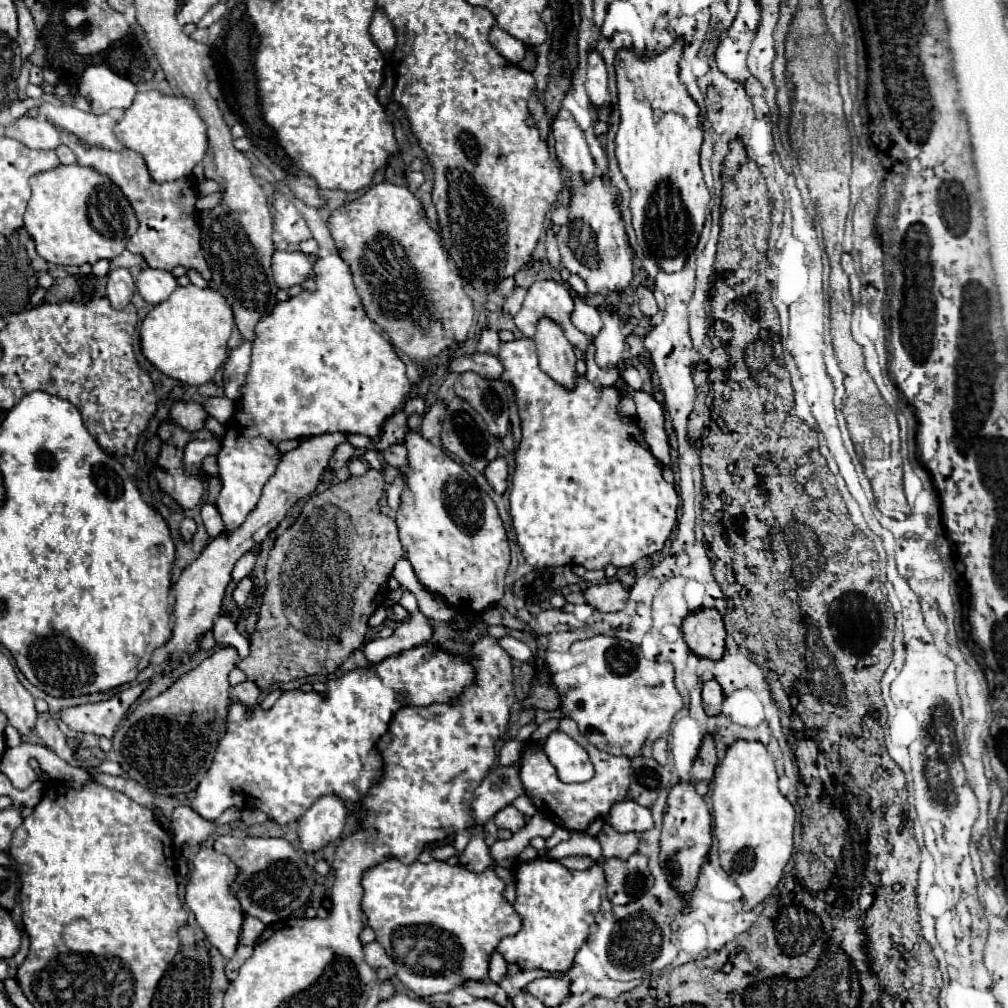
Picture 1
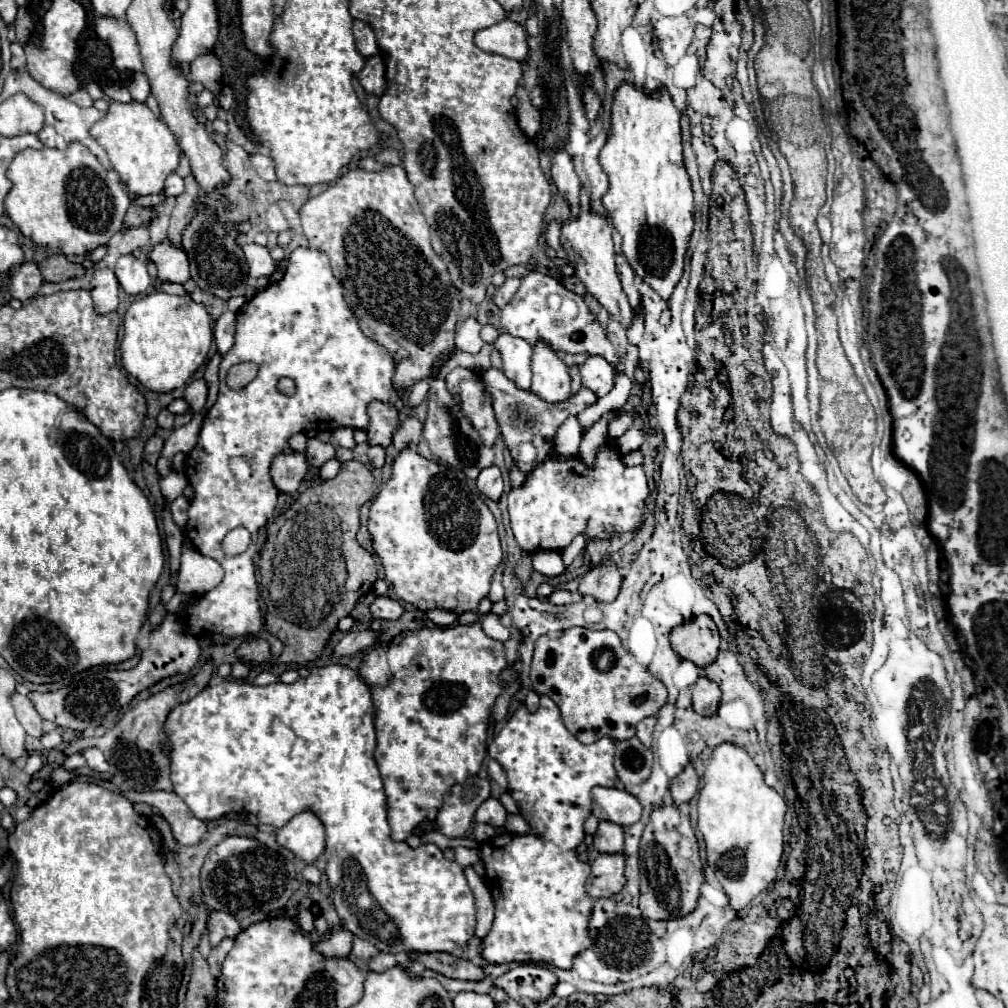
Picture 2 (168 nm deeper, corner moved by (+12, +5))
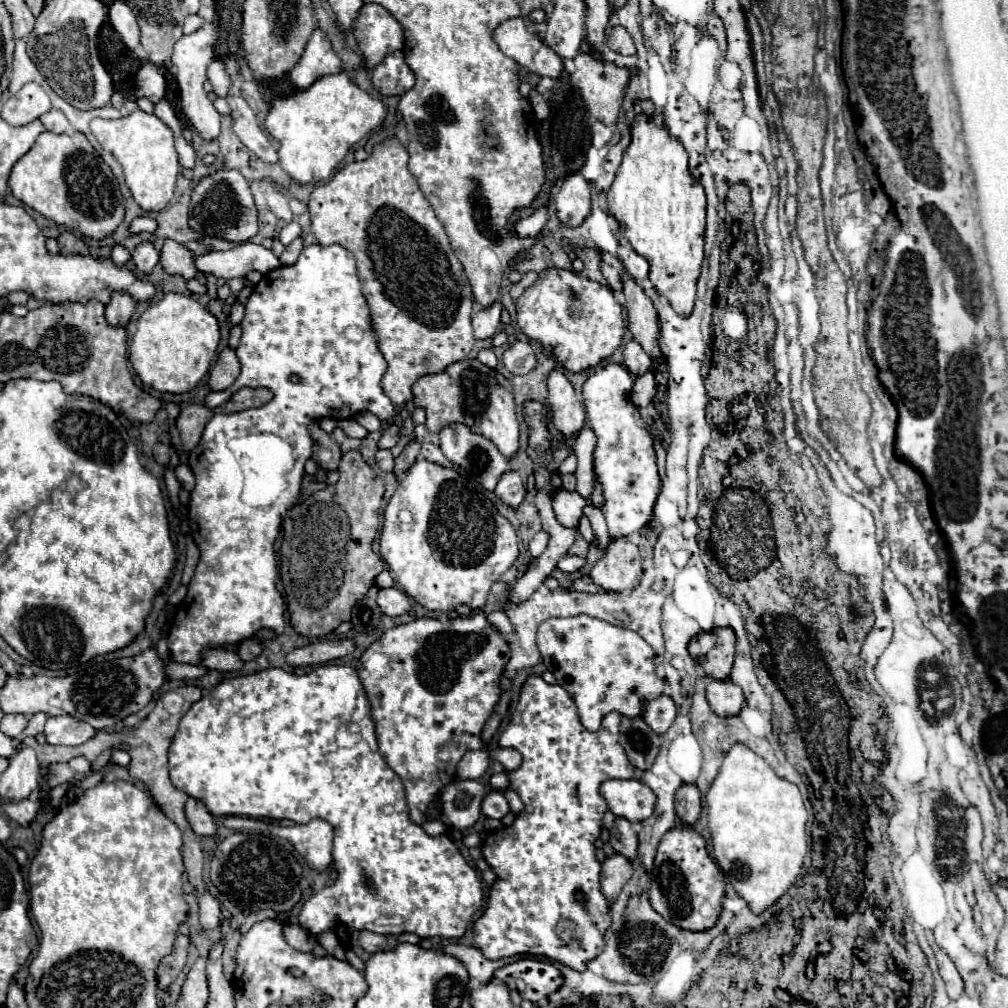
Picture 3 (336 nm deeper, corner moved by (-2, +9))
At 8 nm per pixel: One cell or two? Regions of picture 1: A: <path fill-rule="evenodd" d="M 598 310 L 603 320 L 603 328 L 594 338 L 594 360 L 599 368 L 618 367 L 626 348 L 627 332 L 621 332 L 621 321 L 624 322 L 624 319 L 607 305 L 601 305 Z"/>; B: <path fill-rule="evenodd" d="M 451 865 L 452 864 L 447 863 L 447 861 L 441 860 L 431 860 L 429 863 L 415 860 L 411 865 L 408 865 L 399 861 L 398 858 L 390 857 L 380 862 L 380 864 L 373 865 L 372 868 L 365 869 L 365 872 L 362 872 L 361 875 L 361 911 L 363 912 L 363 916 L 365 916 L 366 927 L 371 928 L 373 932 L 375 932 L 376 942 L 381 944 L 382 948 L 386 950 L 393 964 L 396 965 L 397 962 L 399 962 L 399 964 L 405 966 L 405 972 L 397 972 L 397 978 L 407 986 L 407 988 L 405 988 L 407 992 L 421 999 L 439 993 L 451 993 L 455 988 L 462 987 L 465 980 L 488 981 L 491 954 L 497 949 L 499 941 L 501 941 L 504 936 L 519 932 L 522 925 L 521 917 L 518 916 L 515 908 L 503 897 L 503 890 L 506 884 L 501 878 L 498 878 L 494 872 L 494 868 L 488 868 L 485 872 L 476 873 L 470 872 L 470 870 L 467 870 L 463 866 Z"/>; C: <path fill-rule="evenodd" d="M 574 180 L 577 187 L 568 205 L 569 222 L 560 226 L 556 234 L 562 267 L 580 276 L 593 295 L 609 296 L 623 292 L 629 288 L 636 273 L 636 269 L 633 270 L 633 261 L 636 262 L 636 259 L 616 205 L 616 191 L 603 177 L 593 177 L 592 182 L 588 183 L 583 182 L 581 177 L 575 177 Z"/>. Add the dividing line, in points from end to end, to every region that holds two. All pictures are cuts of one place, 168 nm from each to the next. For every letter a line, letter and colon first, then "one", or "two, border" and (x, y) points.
A: one
B: one
C: one

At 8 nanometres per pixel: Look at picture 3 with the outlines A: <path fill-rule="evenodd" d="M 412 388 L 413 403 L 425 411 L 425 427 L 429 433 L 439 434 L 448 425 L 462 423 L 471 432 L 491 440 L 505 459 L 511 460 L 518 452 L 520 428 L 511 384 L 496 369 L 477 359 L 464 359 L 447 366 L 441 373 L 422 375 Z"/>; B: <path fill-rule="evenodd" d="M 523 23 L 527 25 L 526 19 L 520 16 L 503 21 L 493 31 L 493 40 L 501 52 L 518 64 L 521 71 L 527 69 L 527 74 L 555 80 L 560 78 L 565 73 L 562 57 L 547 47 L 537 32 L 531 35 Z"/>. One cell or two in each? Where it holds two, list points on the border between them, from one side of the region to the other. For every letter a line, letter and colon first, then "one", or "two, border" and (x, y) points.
A: one
B: one

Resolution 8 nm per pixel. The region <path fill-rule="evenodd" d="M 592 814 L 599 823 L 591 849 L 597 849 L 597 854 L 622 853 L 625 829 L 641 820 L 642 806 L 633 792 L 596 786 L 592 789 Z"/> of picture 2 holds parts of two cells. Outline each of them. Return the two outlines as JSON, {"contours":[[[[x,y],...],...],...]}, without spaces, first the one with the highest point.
{"contours":[[[[596,786],[592,789],[592,814],[598,821],[610,821],[626,829],[641,820],[642,806],[633,792]]],[[[599,821],[591,849],[597,854],[622,853],[625,828],[610,821]]]]}

